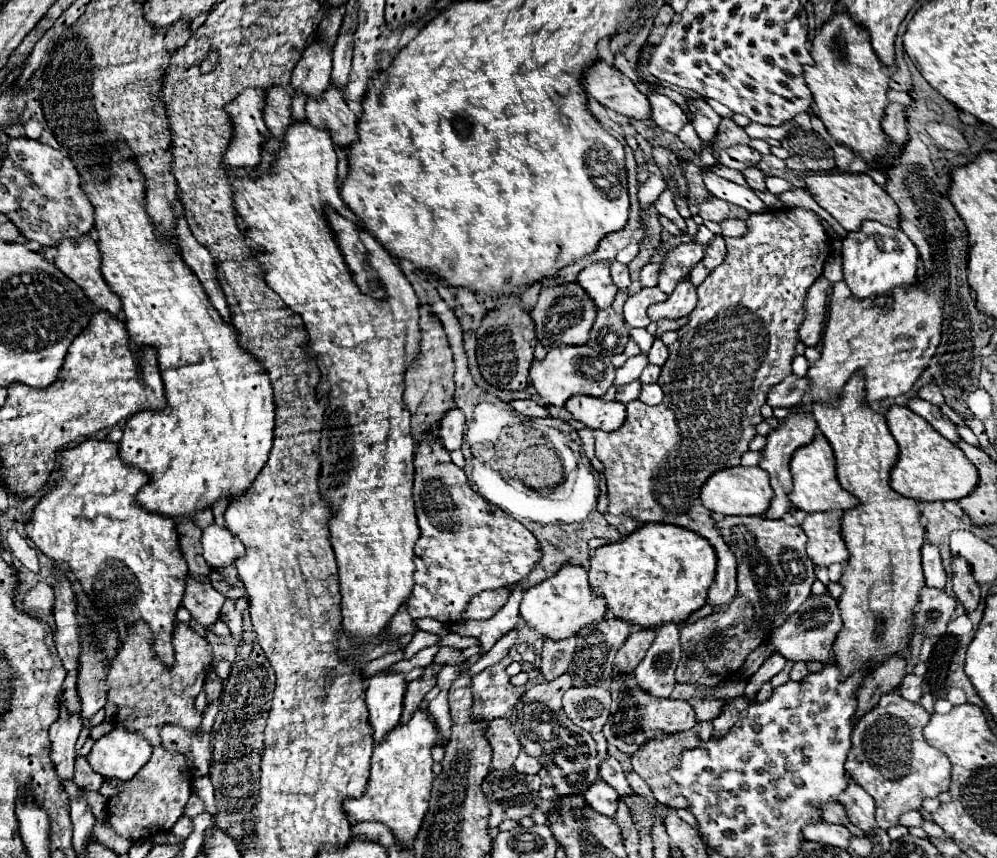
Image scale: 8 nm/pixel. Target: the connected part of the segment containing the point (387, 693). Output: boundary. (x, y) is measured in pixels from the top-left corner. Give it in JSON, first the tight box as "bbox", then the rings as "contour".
{"bbox":[366,672,406,742],"contour":[[[378,672],[370,678],[366,688],[366,706],[370,714],[372,738],[380,742],[386,738],[390,730],[396,728],[402,714],[402,698],[406,690],[406,678],[400,676],[386,676]]]}

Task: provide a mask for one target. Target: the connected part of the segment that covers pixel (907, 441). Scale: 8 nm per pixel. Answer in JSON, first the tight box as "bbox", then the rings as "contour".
{"bbox":[886,406,978,502],"contour":[[[890,406],[890,410],[886,412],[886,422],[900,450],[898,460],[890,470],[890,486],[896,492],[900,492],[902,496],[914,498],[918,502],[934,502],[934,500],[958,500],[968,496],[976,488],[978,470],[974,468],[974,464],[970,464],[970,460],[966,460],[966,454],[954,442],[946,440],[940,432],[934,432],[934,428],[930,428],[930,424],[918,414],[914,414],[908,406]]]}

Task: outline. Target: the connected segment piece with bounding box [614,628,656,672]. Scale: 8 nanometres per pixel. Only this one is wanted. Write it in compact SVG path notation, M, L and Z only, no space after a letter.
M642 628L630 634L628 640L622 644L622 648L616 654L614 672L634 672L634 668L638 666L642 656L648 652L650 644L654 642L654 636L656 632L646 632Z

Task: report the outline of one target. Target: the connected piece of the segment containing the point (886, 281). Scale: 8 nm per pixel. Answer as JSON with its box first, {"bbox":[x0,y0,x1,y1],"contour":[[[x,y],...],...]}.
{"bbox":[842,222,918,308],"contour":[[[864,222],[860,230],[848,232],[842,240],[842,270],[844,282],[852,290],[852,296],[858,300],[872,298],[874,306],[892,308],[892,290],[894,288],[910,288],[916,284],[918,270],[918,250],[912,240],[902,232],[888,228],[880,222]]]}

